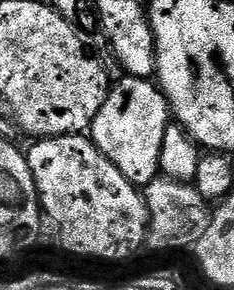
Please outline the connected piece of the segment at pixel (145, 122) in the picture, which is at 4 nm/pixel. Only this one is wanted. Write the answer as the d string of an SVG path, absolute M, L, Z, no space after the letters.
M123 76L116 86L114 83L108 89L107 99L93 120L89 137L96 148L117 166L125 180L142 188L160 177L161 140L165 140L168 125L169 107L158 85L146 78Z

